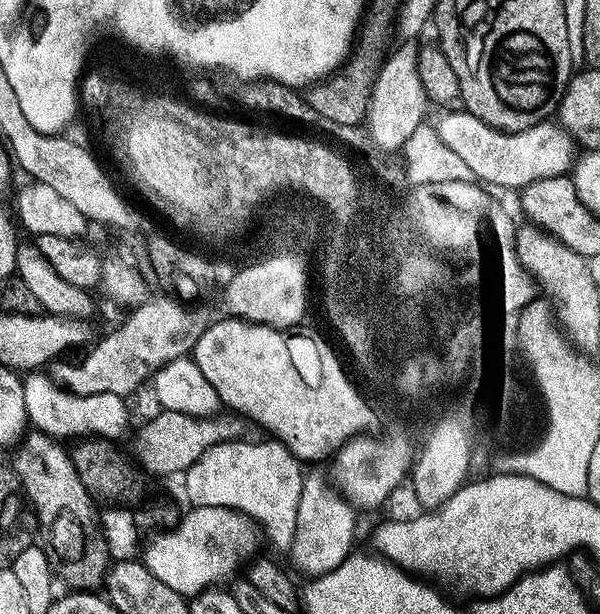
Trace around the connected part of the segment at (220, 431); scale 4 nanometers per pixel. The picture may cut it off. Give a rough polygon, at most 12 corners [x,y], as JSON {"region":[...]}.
{"region":[[161,409],[138,434],[143,466],[187,473],[208,448],[241,439],[235,414]]}

